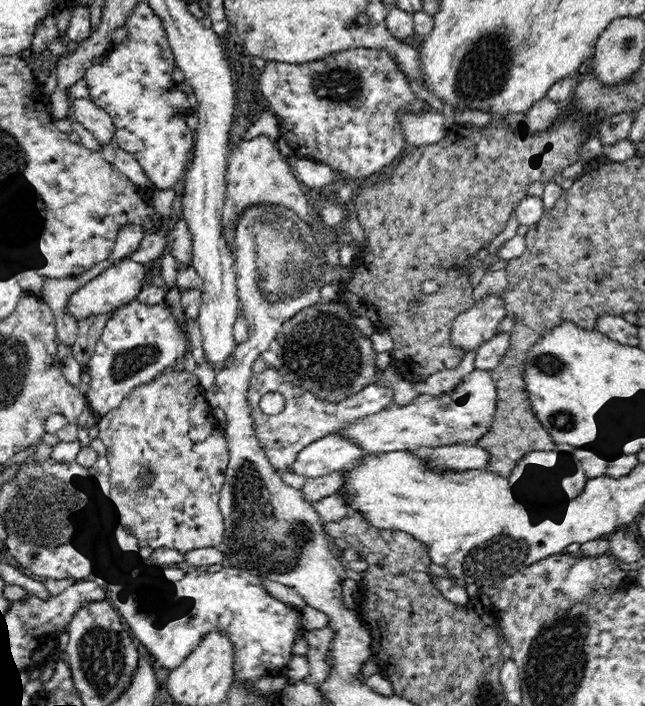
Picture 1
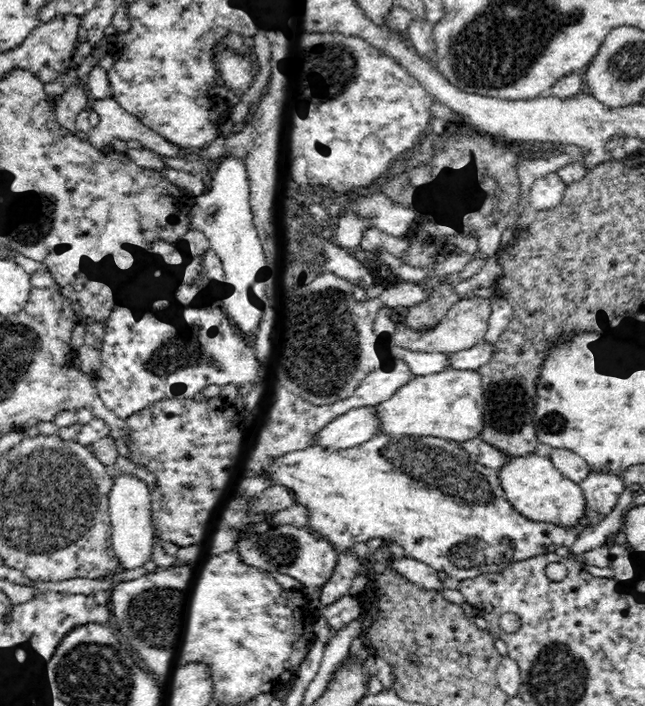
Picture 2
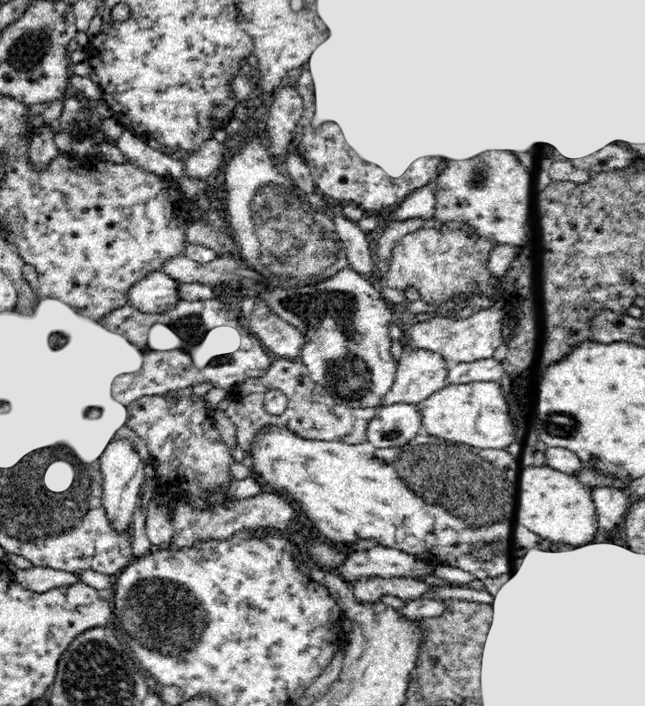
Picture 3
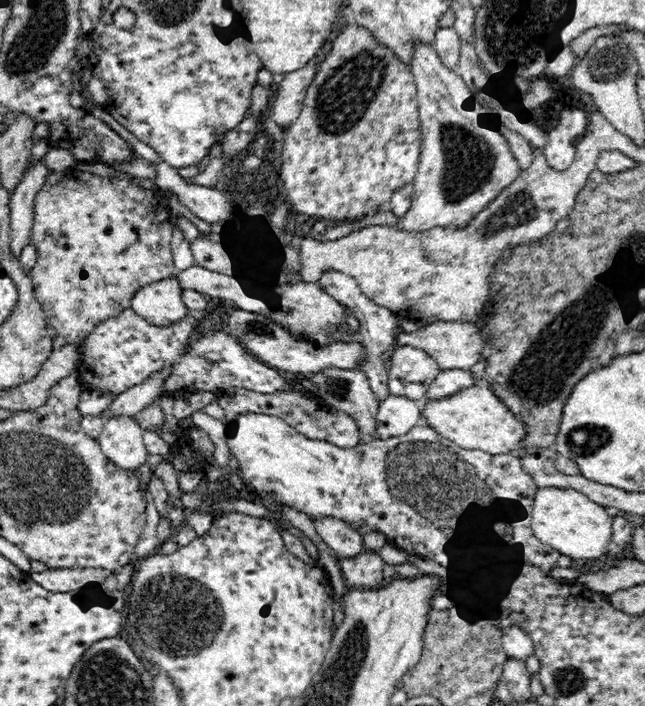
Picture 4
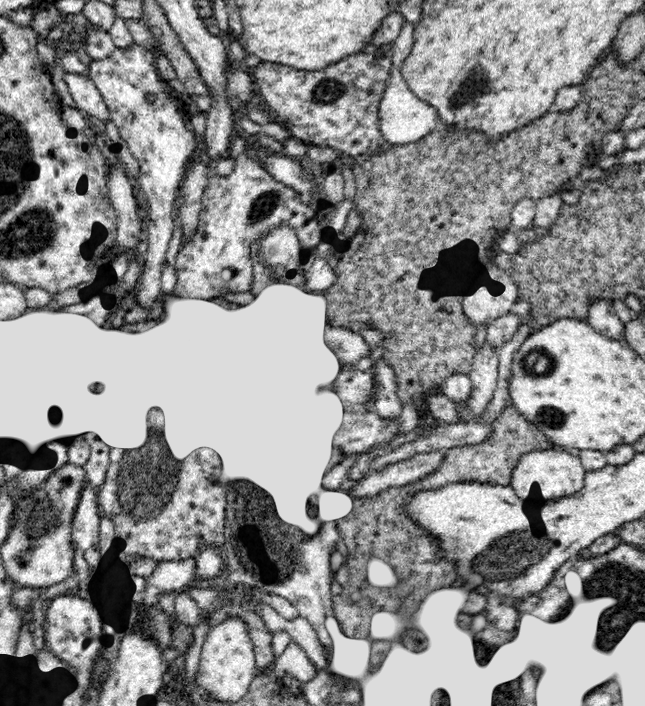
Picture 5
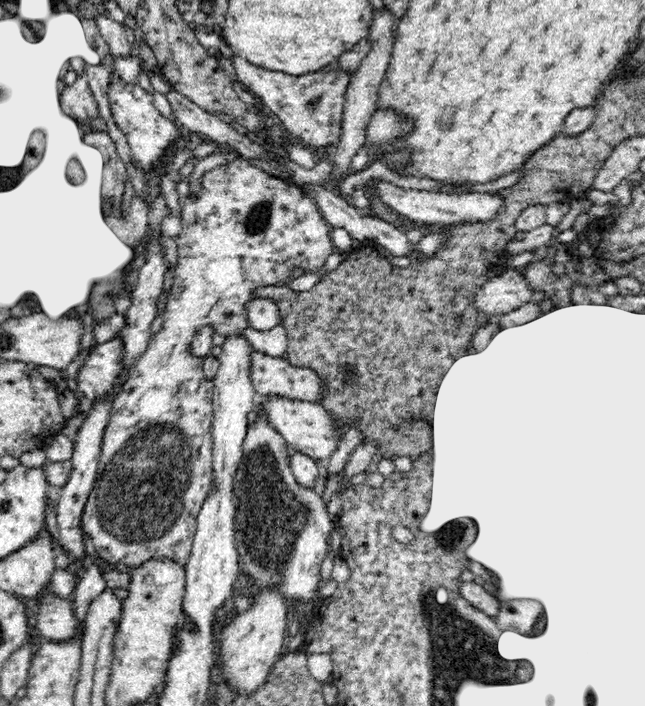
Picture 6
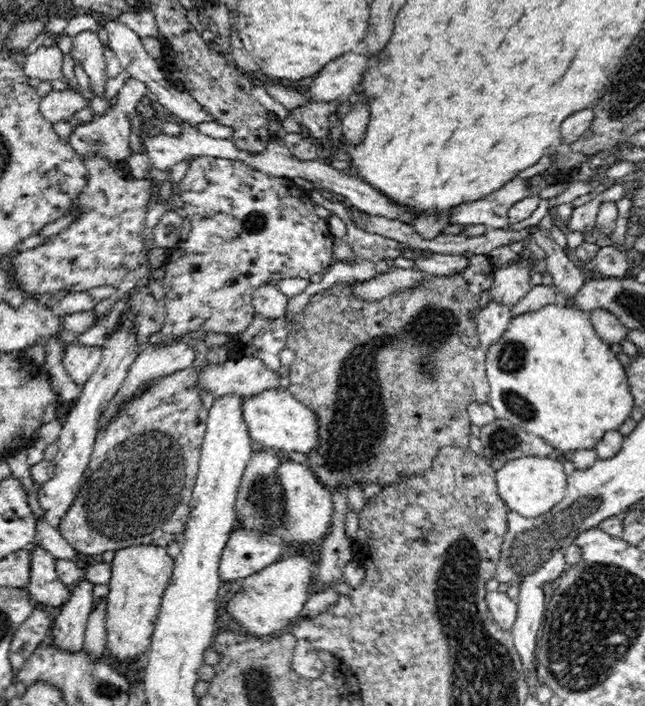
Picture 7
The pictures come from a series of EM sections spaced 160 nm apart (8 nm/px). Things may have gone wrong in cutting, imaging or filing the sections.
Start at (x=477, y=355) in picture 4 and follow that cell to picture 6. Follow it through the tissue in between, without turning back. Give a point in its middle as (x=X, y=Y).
(x=507, y=292)

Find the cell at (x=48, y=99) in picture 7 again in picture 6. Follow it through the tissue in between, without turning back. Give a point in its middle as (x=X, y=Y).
(x=78, y=102)

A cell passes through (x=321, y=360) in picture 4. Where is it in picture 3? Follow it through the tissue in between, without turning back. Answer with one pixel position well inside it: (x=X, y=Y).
(x=272, y=333)

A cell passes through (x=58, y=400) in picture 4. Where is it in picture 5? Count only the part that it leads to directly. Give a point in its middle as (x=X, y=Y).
(x=37, y=552)

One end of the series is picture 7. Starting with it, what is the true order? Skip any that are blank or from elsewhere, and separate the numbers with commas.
7, 6, 5, 1, 2, 3, 4

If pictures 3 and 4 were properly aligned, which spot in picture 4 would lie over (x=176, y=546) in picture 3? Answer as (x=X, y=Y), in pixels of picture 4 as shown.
(x=184, y=544)

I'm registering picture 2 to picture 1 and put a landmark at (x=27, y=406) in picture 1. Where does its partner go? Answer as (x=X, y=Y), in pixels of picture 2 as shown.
(x=32, y=398)

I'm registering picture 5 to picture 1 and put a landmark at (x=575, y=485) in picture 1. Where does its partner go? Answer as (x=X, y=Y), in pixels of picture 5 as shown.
(x=579, y=487)

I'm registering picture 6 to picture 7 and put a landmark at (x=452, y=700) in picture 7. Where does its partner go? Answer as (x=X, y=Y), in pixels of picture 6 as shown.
(x=430, y=686)

